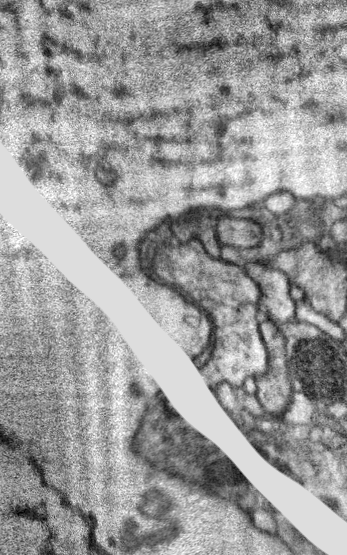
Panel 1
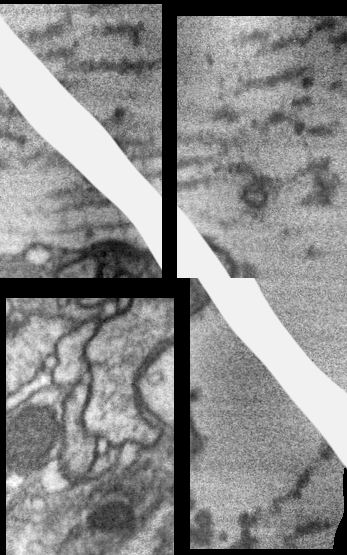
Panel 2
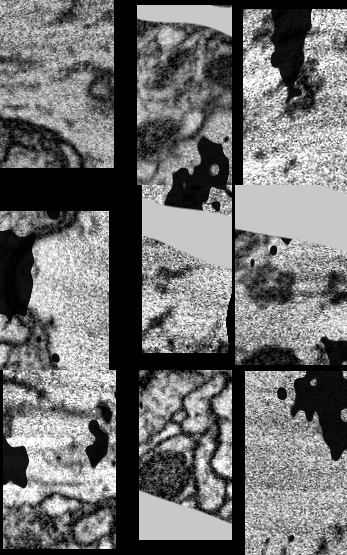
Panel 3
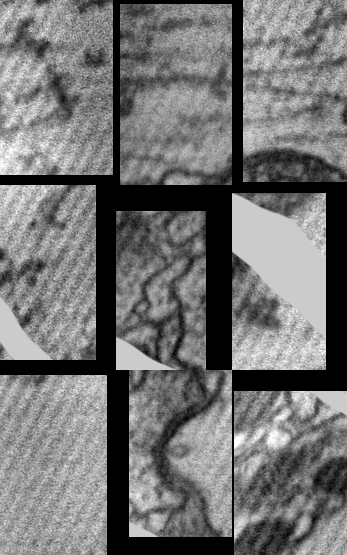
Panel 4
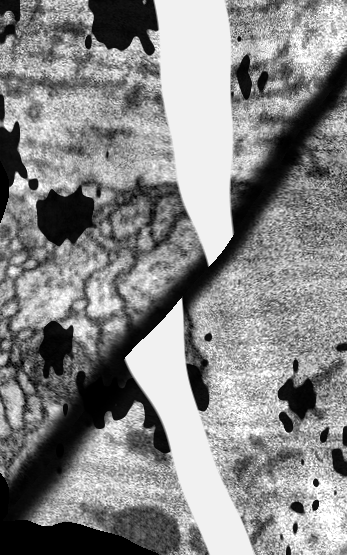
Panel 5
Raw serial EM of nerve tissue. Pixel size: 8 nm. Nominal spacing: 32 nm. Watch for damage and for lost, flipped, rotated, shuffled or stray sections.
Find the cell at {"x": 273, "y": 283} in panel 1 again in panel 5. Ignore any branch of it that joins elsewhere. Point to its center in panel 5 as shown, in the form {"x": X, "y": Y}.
{"x": 103, "y": 299}

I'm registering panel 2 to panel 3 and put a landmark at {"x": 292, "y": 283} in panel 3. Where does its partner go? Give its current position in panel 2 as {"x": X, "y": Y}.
{"x": 208, "y": 523}

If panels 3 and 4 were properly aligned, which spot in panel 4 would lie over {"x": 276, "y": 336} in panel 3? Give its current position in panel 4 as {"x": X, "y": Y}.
{"x": 268, "y": 361}

